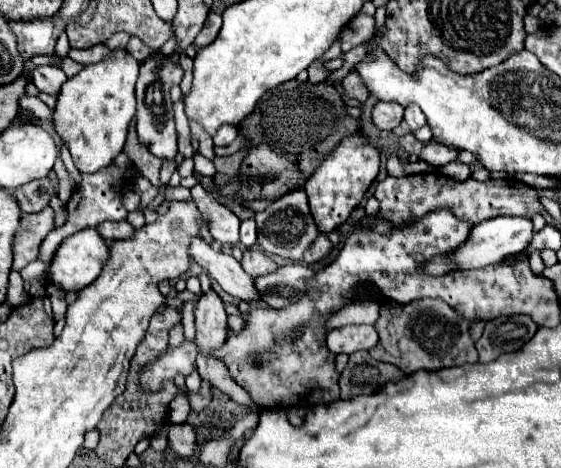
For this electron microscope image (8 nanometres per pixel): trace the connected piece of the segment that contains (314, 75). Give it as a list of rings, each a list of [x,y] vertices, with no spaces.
[[[316,59],[310,67],[308,67],[308,81],[318,83],[318,81],[326,81],[328,79],[328,71],[326,71],[326,63],[322,59]]]

